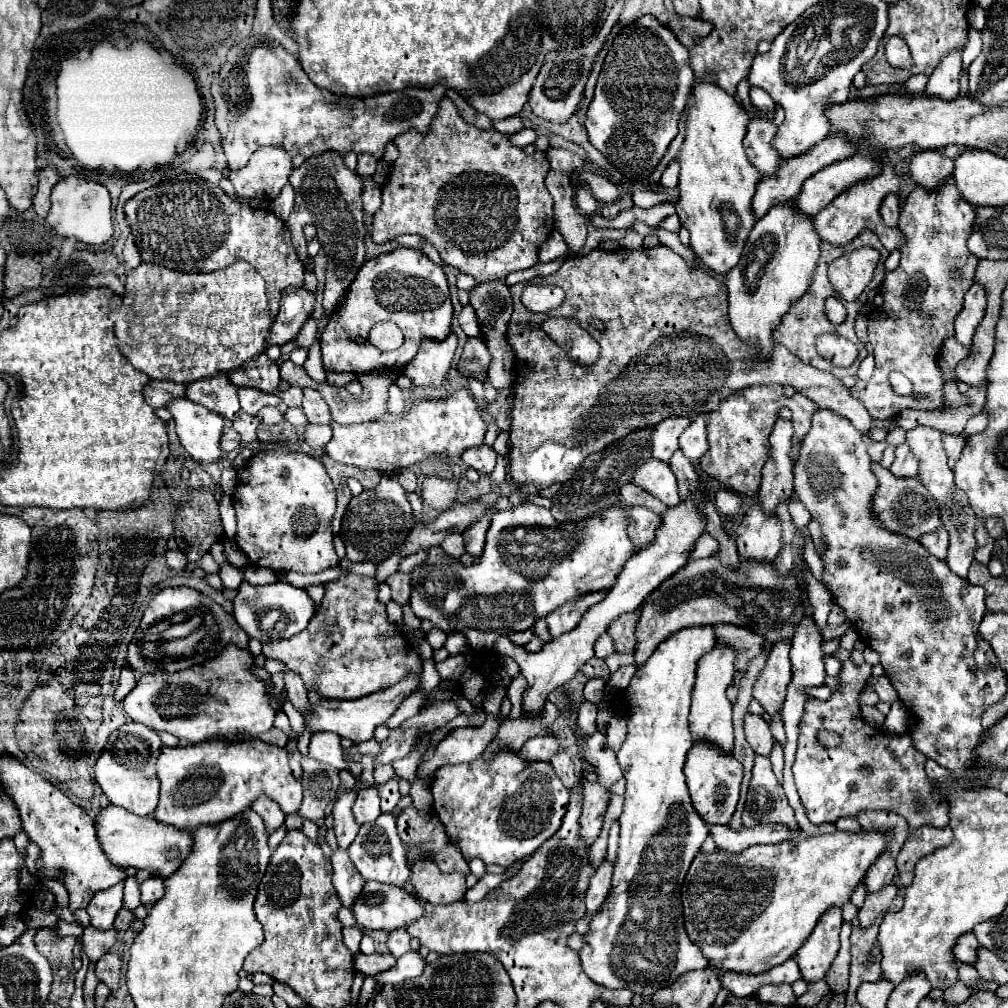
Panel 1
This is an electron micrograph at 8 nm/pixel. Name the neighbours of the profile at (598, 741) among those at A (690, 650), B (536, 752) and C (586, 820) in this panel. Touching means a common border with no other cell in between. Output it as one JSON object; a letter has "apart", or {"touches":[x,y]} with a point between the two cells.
{"A":{"touches":[619,764]},"B":"apart","C":{"touches":[603,784]}}

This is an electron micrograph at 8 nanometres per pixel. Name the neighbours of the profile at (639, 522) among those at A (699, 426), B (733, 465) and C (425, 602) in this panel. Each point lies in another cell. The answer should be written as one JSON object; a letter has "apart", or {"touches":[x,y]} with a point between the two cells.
{"A":"apart","B":"apart","C":{"touches":[627,531]}}

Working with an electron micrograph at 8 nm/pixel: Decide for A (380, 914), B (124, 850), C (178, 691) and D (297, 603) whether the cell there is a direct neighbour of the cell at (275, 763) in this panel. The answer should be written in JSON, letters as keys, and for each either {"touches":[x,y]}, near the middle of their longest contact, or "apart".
{"A":"apart","B":{"touches":[171,824]},"C":{"touches":[196,743]},"D":"apart"}

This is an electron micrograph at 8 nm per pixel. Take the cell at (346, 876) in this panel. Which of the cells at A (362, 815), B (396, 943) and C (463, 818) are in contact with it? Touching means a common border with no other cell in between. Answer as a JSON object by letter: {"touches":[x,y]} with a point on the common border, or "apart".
{"A":"apart","B":"apart","C":"apart"}

